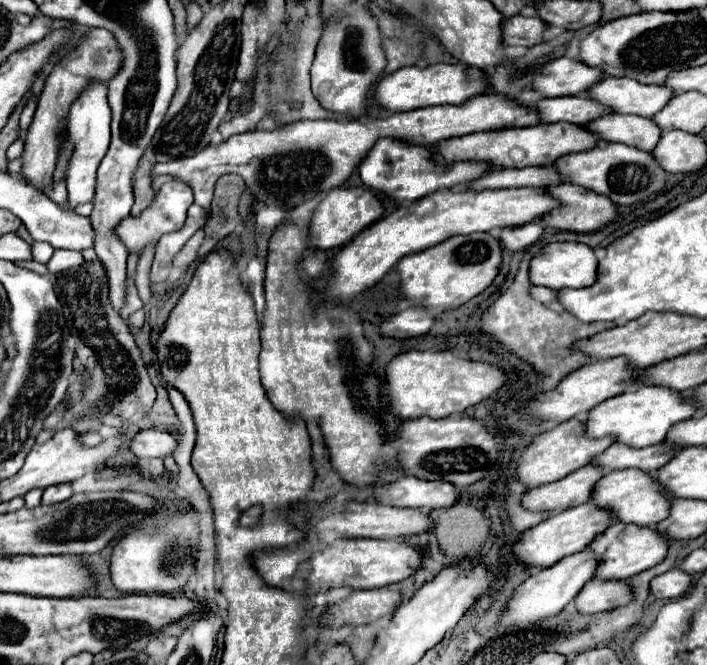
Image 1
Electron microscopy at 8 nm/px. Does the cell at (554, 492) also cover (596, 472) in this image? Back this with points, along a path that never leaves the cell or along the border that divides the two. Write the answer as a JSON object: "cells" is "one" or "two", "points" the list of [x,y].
{"cells":"one","points":[[579,487]]}

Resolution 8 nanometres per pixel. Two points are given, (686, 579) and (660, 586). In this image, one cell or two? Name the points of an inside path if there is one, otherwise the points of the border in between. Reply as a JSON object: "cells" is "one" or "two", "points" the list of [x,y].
{"cells":"one","points":[[662,581]]}

